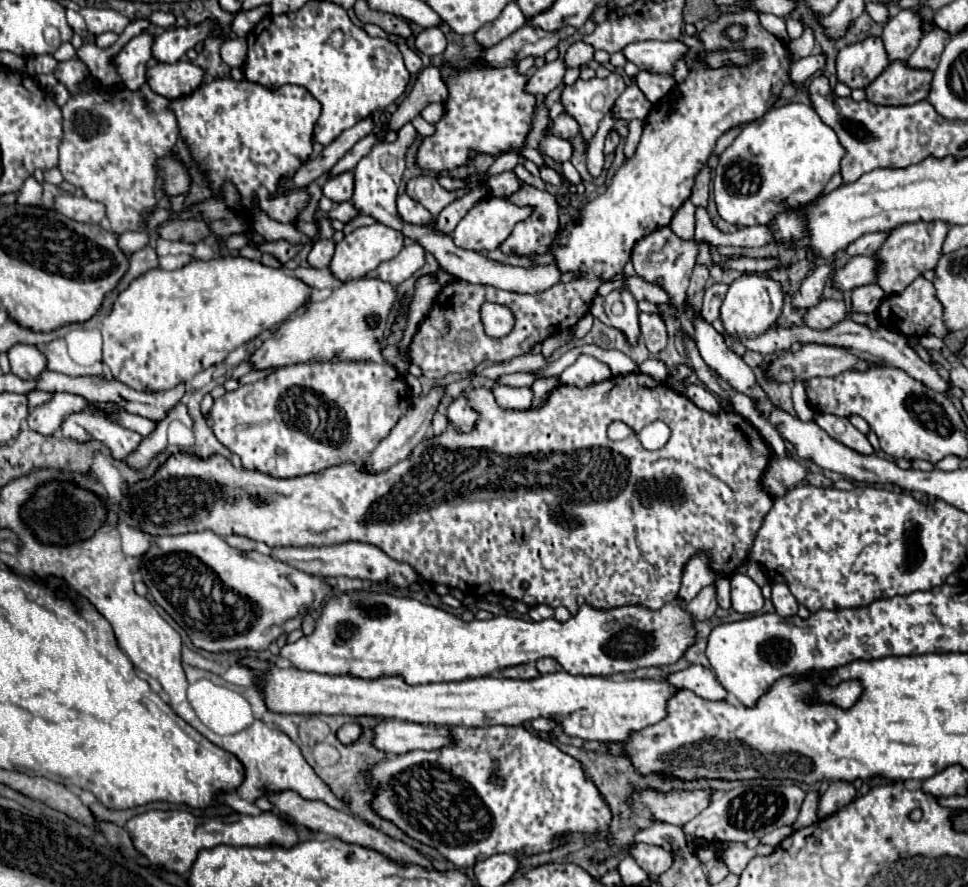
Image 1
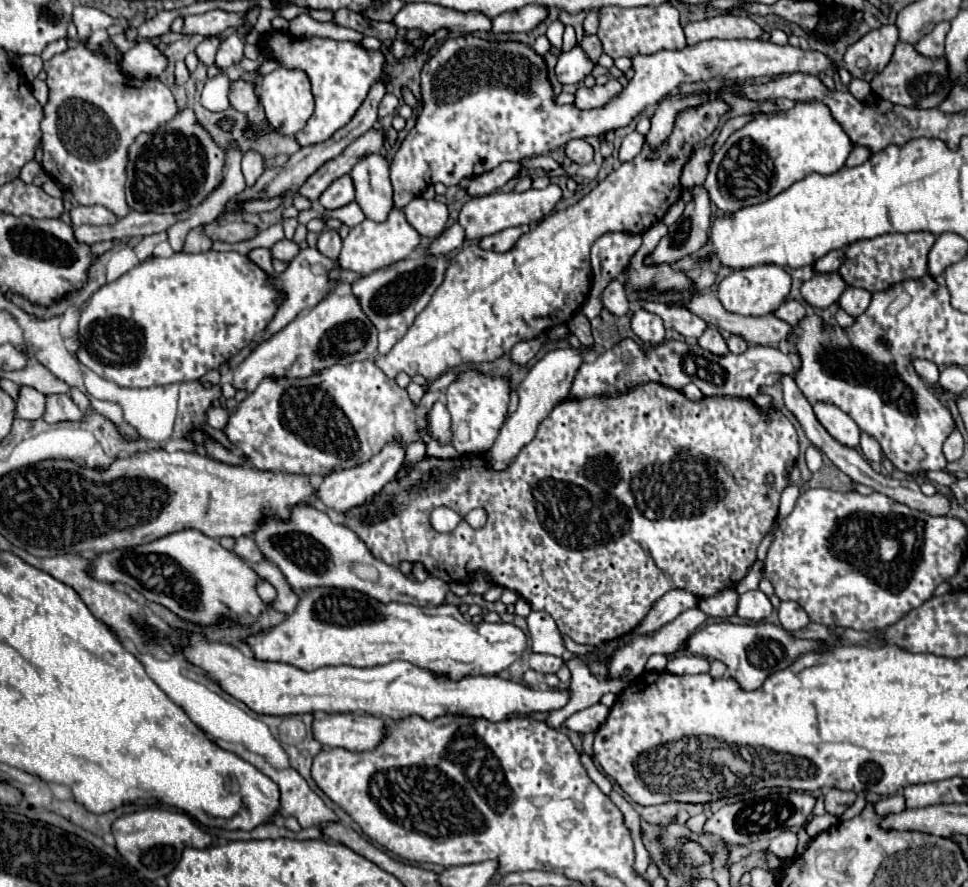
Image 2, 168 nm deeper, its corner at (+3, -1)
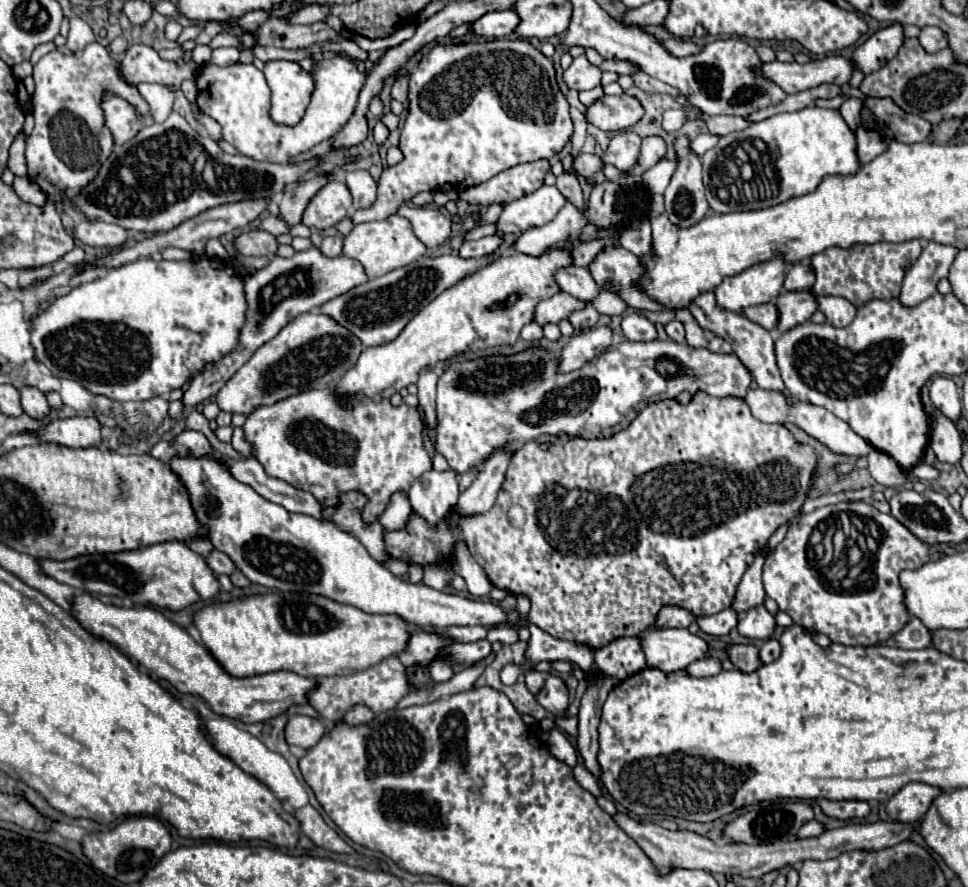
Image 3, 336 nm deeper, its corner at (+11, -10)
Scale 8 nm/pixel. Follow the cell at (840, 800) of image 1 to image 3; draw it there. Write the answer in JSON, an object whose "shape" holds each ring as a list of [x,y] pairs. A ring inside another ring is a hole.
{"shape":[[[817,800],[821,810],[829,816],[829,818],[835,818],[835,820],[853,820],[853,818],[865,818],[869,812],[871,812],[871,806],[869,802],[865,800]]]}

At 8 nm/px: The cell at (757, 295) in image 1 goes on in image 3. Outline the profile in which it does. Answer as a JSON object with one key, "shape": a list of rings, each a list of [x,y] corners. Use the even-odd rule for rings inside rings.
{"shape":[[[777,254],[767,262],[759,262],[735,276],[723,278],[723,282],[715,288],[717,304],[731,312],[741,312],[747,306],[775,300],[783,288],[785,266],[787,262],[781,254]]]}

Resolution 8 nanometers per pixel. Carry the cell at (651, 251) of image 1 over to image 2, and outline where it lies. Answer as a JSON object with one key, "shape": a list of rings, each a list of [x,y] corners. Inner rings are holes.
{"shape":[[[693,187],[693,201],[685,205],[683,215],[677,219],[677,223],[673,223],[669,227],[669,233],[659,241],[659,245],[653,249],[651,257],[647,257],[647,261],[651,261],[651,265],[673,265],[675,261],[695,255],[697,251],[701,251],[709,239],[709,217],[711,217],[711,207],[709,207],[709,195],[703,187]]]}

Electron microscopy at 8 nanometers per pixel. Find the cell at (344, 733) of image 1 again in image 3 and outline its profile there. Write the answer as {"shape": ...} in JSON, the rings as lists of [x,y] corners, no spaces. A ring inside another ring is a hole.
{"shape":[[[289,716],[287,726],[285,726],[285,738],[287,744],[295,744],[301,748],[311,748],[315,746],[323,734],[329,730],[329,726],[317,718],[309,718],[309,716]]]}

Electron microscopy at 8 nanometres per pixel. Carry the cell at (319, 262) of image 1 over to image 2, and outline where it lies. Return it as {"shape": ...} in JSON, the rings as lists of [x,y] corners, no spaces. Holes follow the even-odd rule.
{"shape":[[[325,229],[325,231],[319,235],[317,249],[319,249],[319,253],[323,253],[325,257],[337,259],[337,255],[339,255],[339,251],[341,251],[341,237],[339,237],[339,233]]]}

